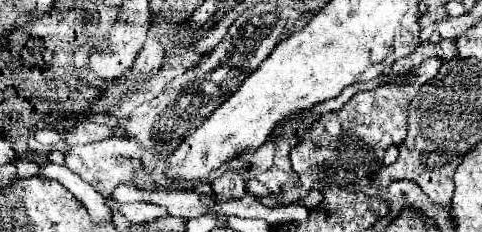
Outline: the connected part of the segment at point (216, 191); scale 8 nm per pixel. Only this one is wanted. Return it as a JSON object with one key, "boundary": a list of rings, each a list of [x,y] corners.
{"boundary":[[[226,171],[212,183],[212,193],[219,203],[232,199],[239,199],[246,193],[245,180],[240,173]]]}

